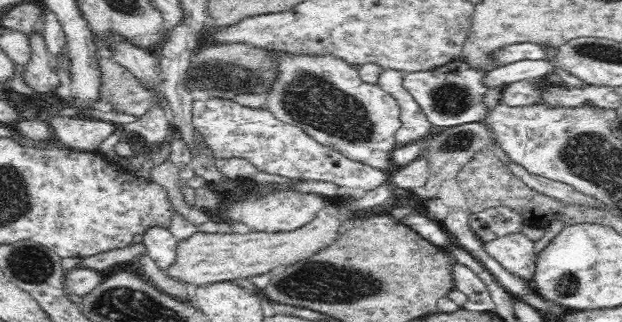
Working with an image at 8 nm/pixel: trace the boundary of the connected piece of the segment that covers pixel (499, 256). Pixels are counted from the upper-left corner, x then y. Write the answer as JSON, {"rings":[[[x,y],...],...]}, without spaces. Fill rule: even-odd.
{"rings":[[[522,233],[499,237],[484,243],[484,247],[485,252],[510,274],[528,284],[534,280],[534,267],[538,257],[535,243]]]}

